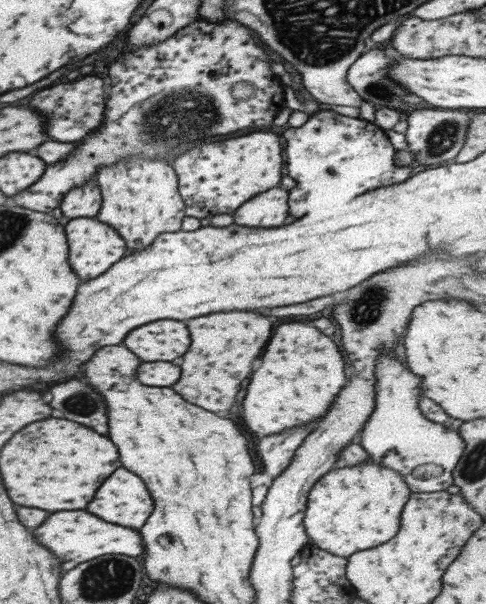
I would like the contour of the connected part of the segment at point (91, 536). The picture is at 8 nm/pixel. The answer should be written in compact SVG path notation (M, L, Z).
M74 510L54 512L38 528L32 530L32 536L42 548L50 550L60 560L60 574L74 568L76 564L104 556L104 554L118 554L134 558L143 553L140 538L134 530L106 524L98 520L96 516L90 516L84 510L82 512L74 512Z

